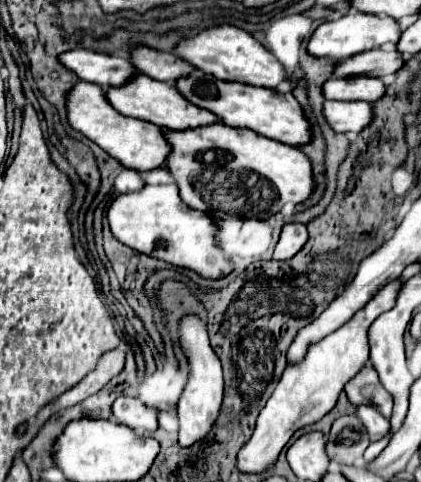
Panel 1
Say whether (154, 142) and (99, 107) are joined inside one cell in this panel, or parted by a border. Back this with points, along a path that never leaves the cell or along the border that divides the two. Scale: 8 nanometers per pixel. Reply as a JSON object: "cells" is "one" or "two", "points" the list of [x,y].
{"cells":"one","points":[[124,128]]}

